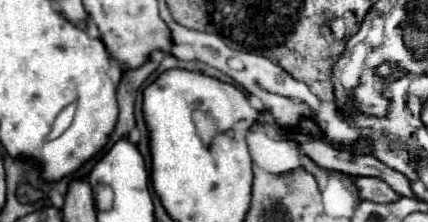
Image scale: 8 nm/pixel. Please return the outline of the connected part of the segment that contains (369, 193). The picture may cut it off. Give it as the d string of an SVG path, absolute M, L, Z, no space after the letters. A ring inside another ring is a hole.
M353 176L353 182L359 190L359 198L361 200L371 200L371 202L379 202L379 204L389 204L399 200L401 196L383 180L379 178L367 178L367 176Z

